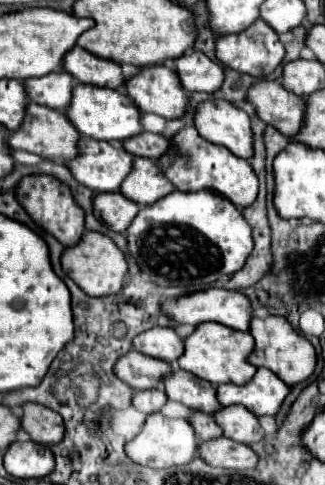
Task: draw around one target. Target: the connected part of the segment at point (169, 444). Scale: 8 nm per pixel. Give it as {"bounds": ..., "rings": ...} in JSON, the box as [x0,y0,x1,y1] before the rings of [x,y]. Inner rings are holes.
{"bounds":[126,412,198,468],"rings":[[[158,412],[158,414],[150,414],[146,418],[142,432],[126,444],[126,454],[136,464],[148,466],[148,468],[184,466],[184,464],[192,462],[198,454],[198,436],[188,418],[166,418]]]}

